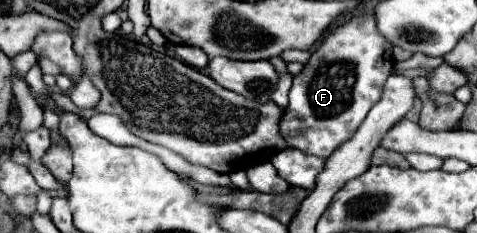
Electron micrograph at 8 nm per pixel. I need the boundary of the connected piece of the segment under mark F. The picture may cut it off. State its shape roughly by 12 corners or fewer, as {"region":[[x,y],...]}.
{"region":[[372,16],[330,28],[294,76],[286,146],[330,156],[380,100]]}

